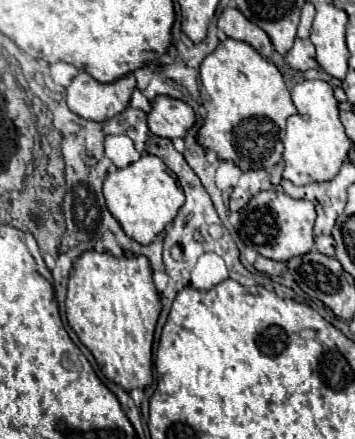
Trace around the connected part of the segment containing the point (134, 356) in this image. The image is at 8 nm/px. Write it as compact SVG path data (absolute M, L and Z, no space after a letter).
M88 250L78 258L74 266L74 274L68 280L68 296L66 296L68 326L76 332L80 342L92 352L98 366L102 368L102 374L110 382L124 388L126 392L132 392L134 388L144 390L154 380L152 378L152 340L154 340L154 328L156 328L160 310L162 310L162 304L152 282L150 262L144 256L114 258L112 254Z

